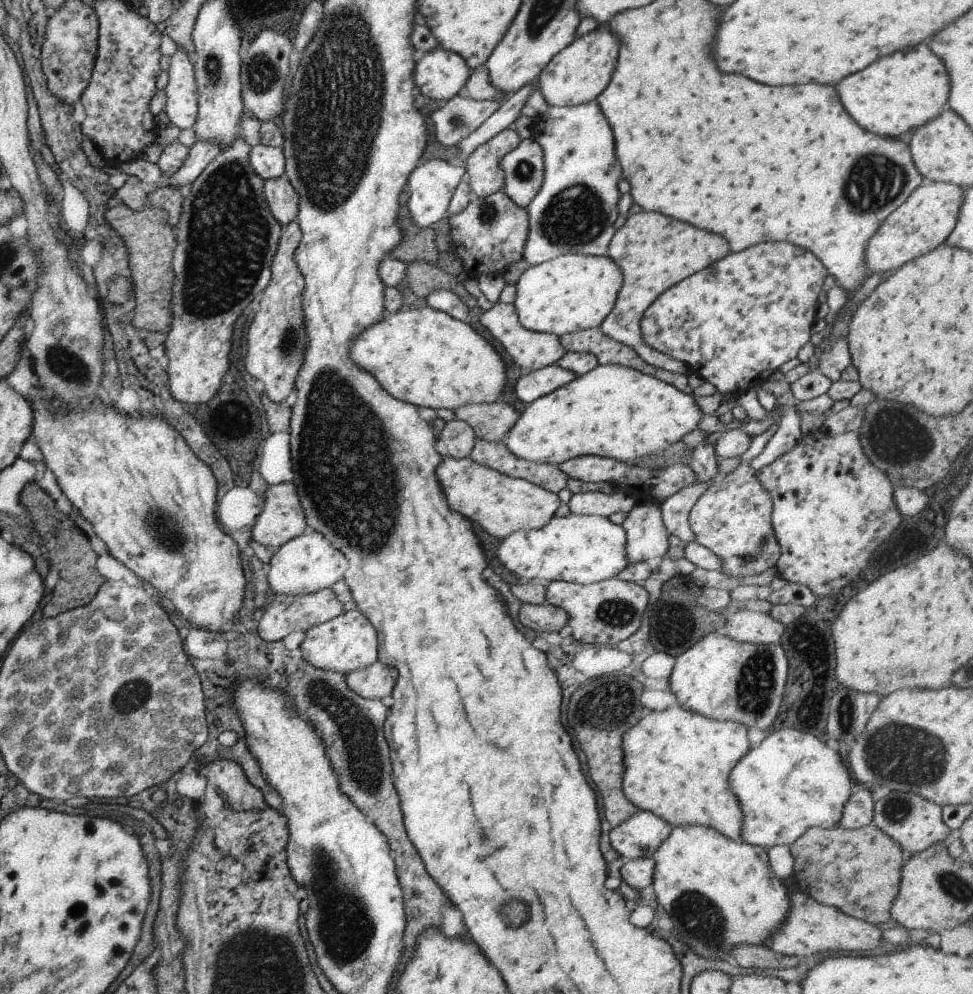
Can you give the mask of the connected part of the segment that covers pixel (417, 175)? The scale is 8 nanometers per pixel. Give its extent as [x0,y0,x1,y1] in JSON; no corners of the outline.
[407,159,465,227]

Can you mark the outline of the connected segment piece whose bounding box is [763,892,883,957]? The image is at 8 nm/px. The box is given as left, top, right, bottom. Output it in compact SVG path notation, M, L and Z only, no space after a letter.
M788 892L788 895L790 911L784 926L763 945L768 949L790 957L803 957L823 952L867 952L883 945L882 932L876 925L843 914L837 907L813 902L813 899L803 892Z

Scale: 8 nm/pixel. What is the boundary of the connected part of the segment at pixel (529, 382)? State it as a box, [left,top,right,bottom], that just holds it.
[514,363,575,403]

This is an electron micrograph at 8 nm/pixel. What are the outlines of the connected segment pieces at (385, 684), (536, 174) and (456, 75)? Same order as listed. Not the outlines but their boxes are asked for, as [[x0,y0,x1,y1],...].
[[345,661,397,701],[501,138,544,207],[414,47,471,100]]

